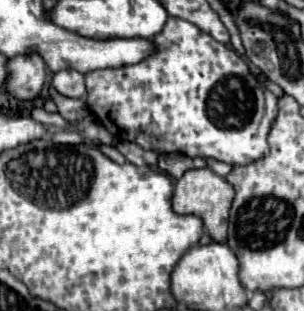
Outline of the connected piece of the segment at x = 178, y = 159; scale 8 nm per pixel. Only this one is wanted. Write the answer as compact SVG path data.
M162 154L158 158L158 168L162 172L166 172L168 176L172 176L174 180L182 178L182 174L186 170L194 170L194 168L206 168L206 160L204 158L190 158L184 154Z

